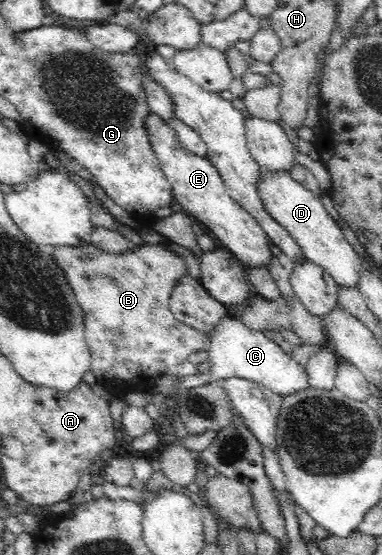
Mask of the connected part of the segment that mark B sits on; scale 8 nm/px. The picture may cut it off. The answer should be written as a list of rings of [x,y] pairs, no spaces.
[[[146,244],[123,255],[107,254],[92,245],[78,248],[54,247],[51,250],[56,267],[83,311],[83,333],[91,352],[90,371],[111,396],[122,398],[129,392],[148,392],[164,372],[182,366],[190,354],[209,350],[210,337],[200,335],[178,322],[169,310],[170,292],[176,280],[186,274],[186,267],[183,259],[170,253],[165,246]]]

